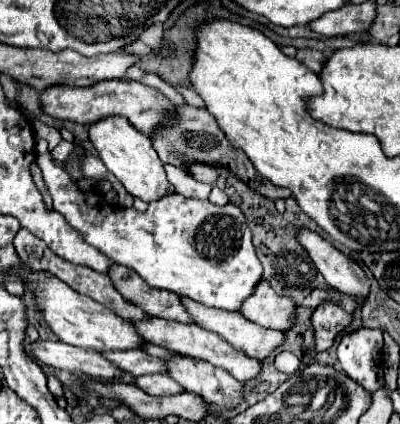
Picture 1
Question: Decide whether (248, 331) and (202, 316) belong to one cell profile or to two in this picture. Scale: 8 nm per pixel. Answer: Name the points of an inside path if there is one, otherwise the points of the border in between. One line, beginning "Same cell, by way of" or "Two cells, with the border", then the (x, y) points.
Same cell, by way of (225, 320)

